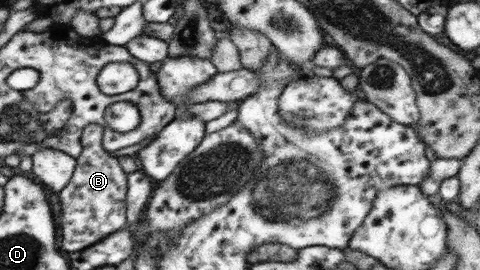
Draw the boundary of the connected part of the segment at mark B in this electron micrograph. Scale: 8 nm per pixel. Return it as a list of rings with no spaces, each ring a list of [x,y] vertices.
[[[91,125],[83,132],[83,154],[76,158],[75,173],[59,193],[61,201],[61,245],[66,252],[82,252],[100,240],[125,227],[125,197],[128,197],[127,175],[115,157],[105,153],[103,128]]]

